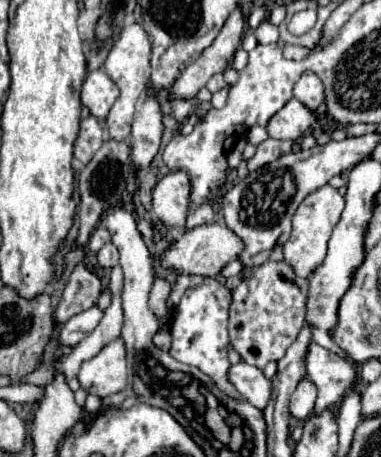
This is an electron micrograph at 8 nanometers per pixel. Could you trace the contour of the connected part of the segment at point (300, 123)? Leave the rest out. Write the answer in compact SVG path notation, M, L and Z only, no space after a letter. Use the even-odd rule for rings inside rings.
M292 98L282 110L278 110L268 122L270 138L278 140L296 140L310 132L316 124L316 114L308 110L300 100Z

